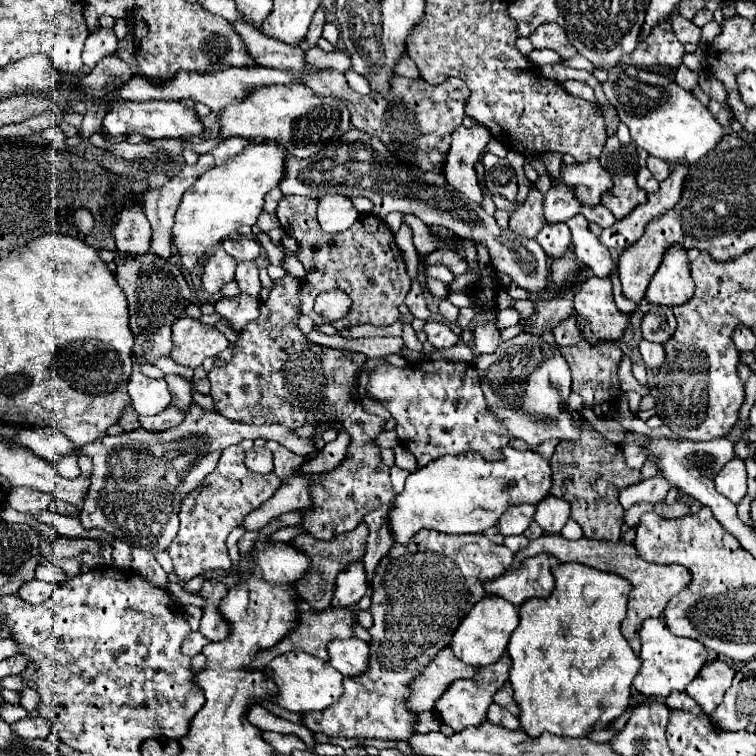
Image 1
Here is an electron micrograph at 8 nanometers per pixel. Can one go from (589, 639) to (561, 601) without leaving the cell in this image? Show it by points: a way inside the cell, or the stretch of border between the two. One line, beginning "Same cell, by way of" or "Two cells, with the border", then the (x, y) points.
Same cell, by way of (578, 619)

